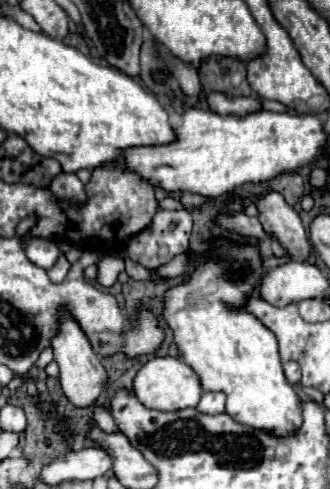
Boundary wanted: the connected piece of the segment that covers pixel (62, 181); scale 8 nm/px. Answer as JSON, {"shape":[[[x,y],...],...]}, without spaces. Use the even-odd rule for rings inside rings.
{"shape":[[[58,174],[52,182],[50,182],[50,190],[58,196],[58,198],[66,198],[72,202],[84,202],[84,184],[76,178],[76,174]]]}

